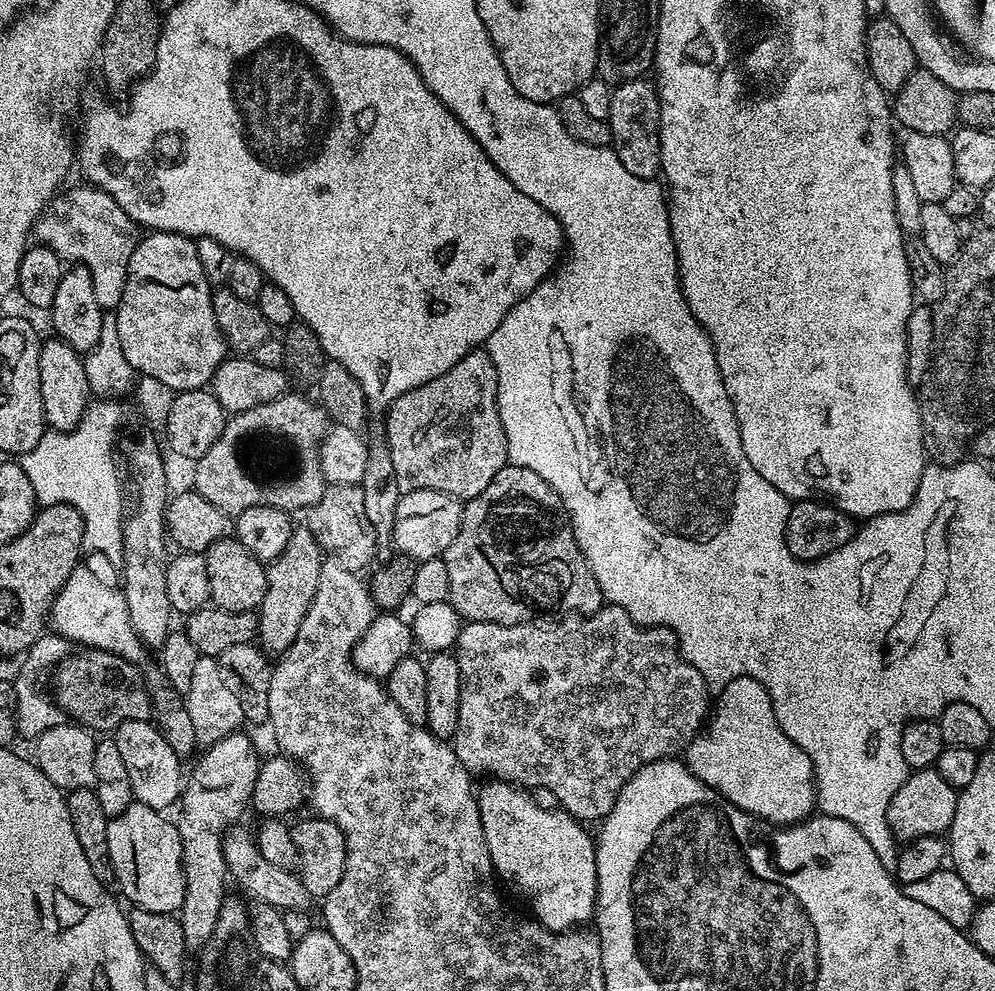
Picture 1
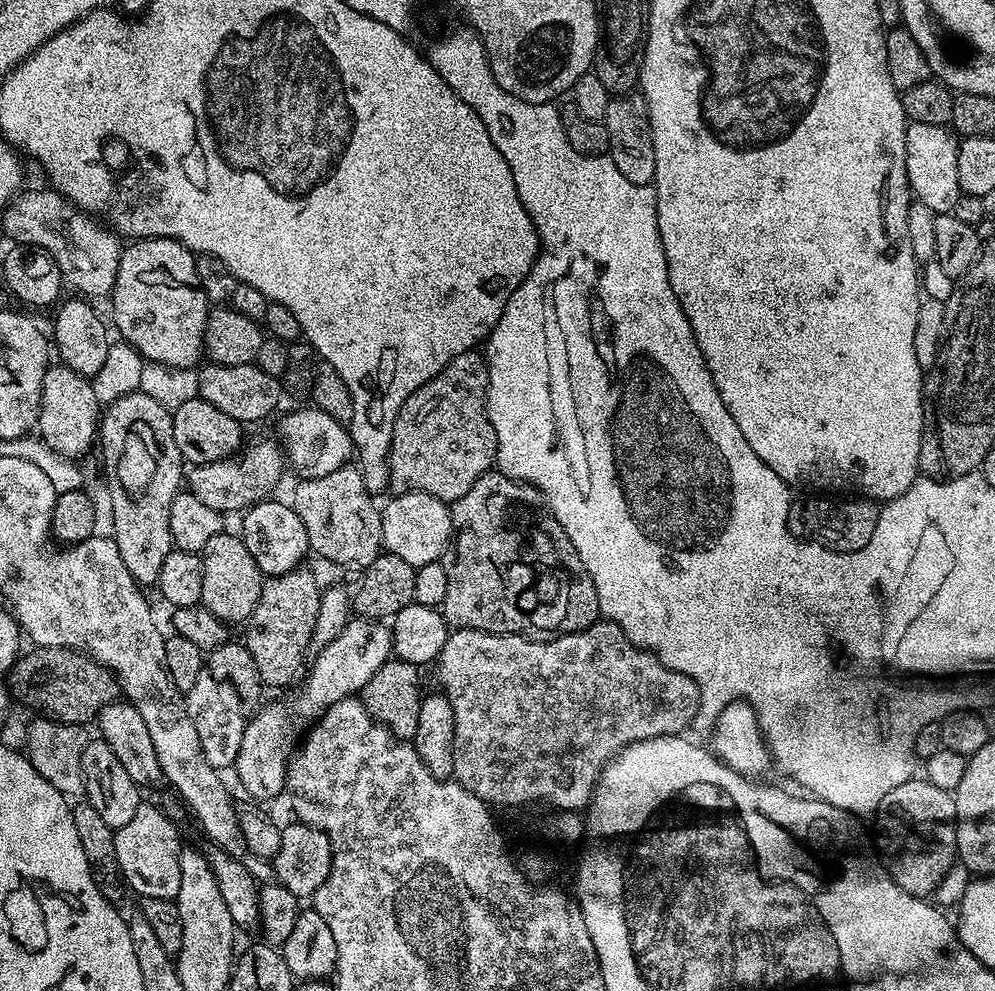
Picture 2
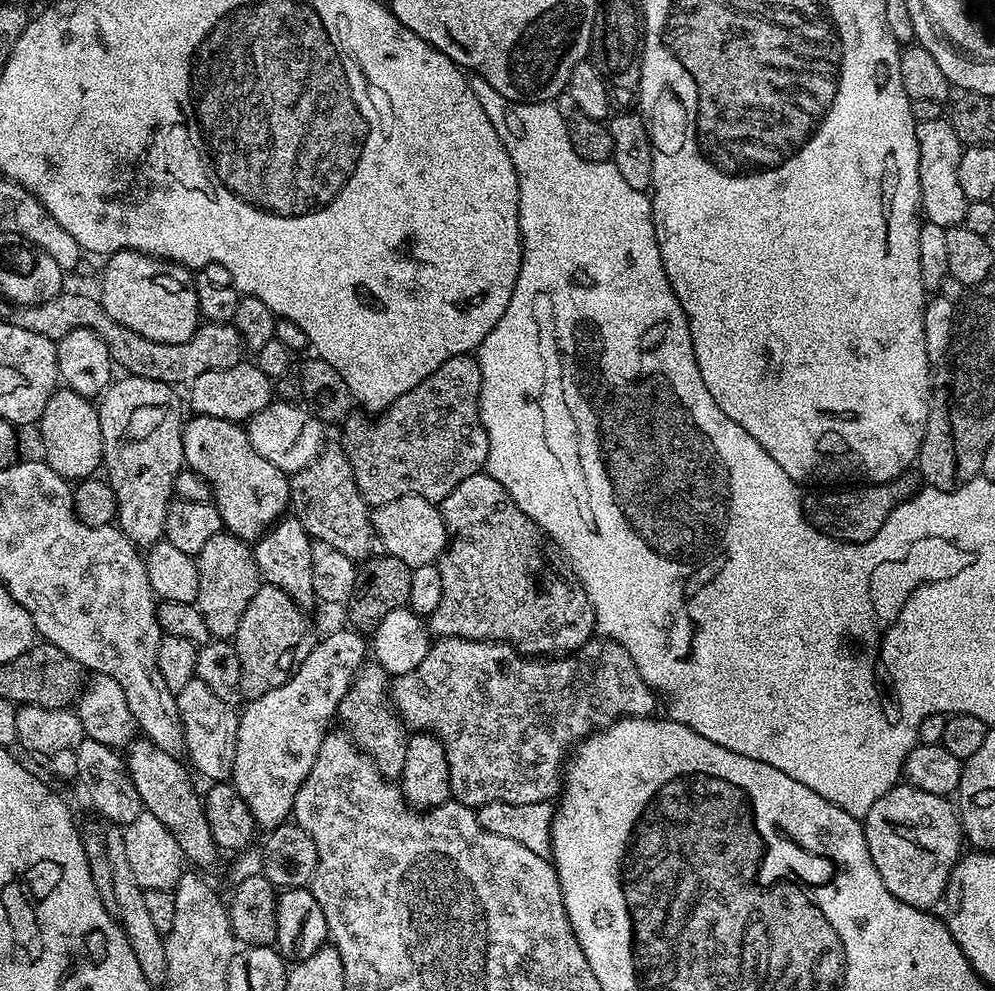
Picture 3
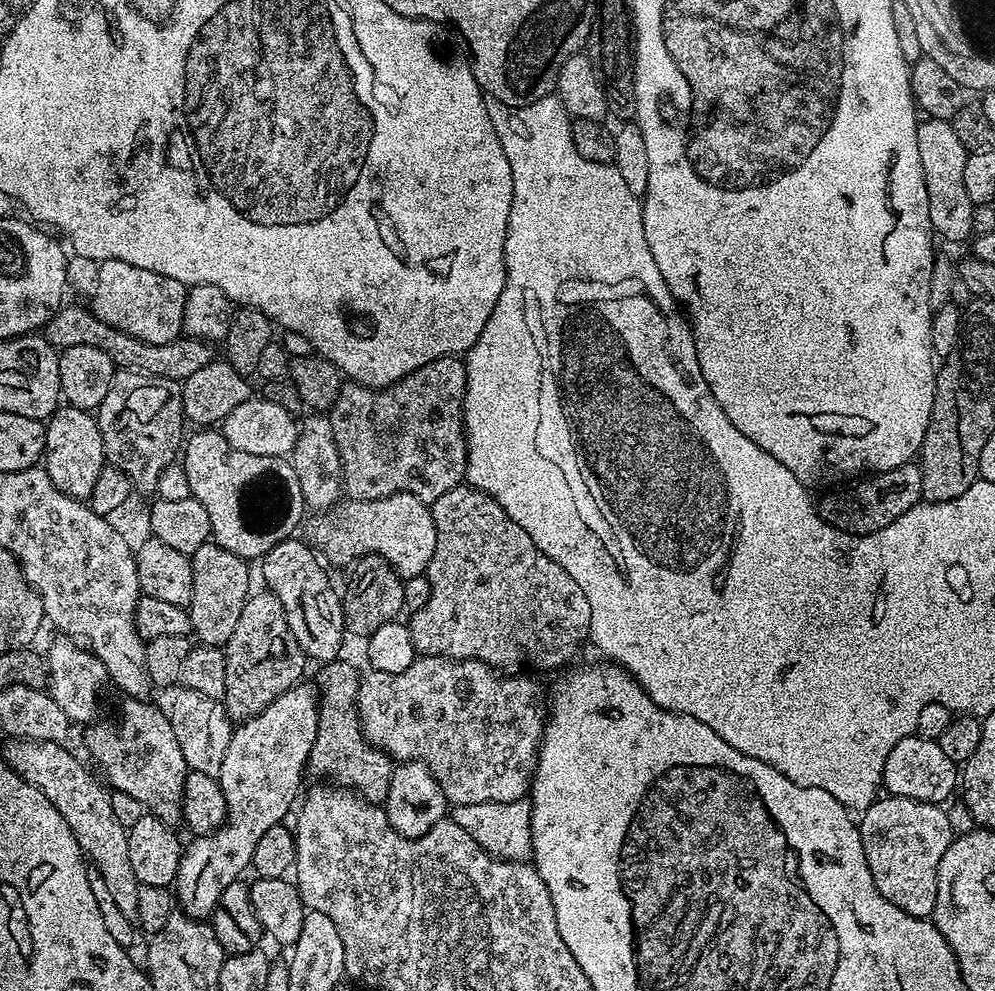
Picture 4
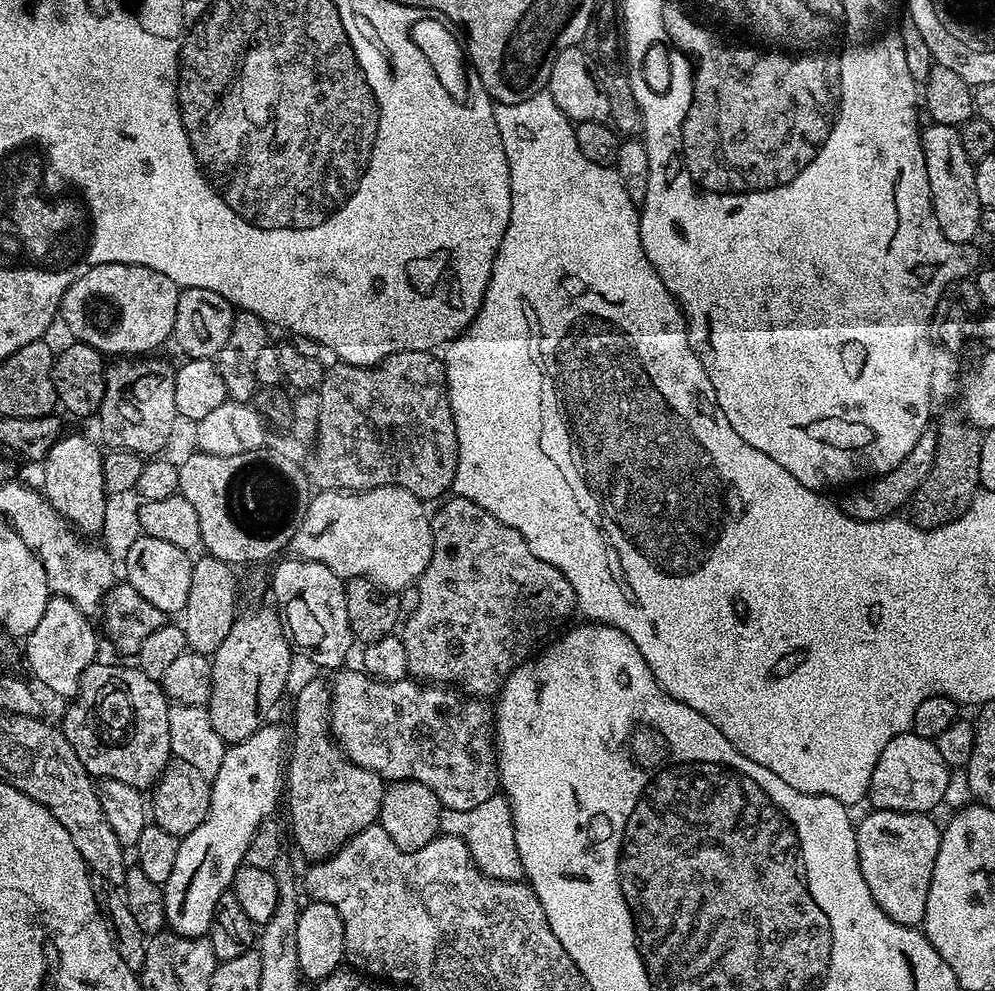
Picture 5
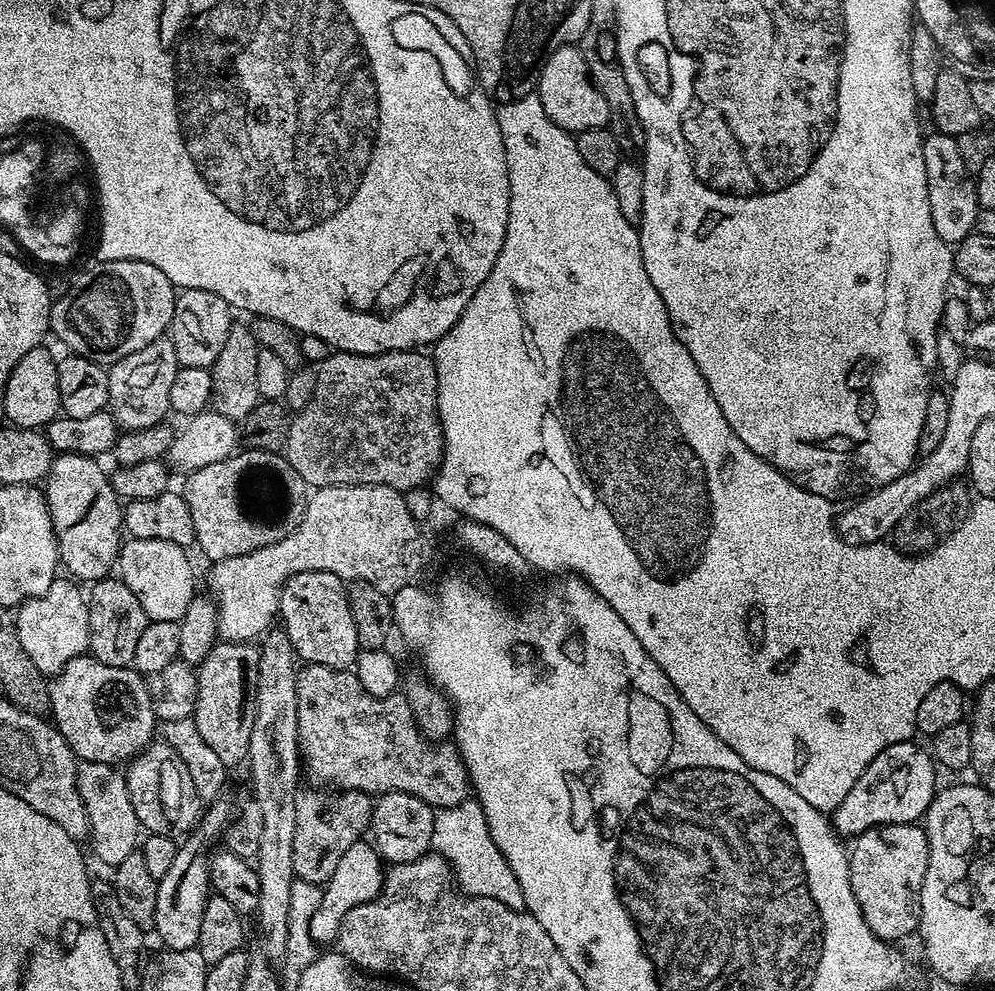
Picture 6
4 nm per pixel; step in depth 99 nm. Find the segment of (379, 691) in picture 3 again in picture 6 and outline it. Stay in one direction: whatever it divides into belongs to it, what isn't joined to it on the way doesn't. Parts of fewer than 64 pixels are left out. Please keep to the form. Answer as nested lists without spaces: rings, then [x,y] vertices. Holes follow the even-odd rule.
[[[324,790],[316,791],[320,792],[308,792],[305,796],[303,793],[299,797],[294,830],[294,877],[297,881],[304,880],[300,882],[308,886],[327,883],[337,869],[342,854],[348,847],[360,842],[369,831],[374,807],[373,797],[367,792],[340,790],[329,794]]]

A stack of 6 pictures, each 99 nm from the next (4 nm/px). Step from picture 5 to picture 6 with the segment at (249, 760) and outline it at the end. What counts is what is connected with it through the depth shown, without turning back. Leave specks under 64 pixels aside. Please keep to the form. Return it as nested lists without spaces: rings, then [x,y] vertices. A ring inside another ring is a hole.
[[[217,798],[203,809],[198,821],[199,828],[183,841],[176,849],[174,863],[170,865],[170,870],[158,882],[158,898],[154,902],[154,932],[160,935],[160,940],[167,951],[190,950],[196,947],[198,933],[202,927],[202,910],[206,910],[206,902],[210,895],[210,885],[208,882],[208,860],[204,847],[208,840],[212,840],[221,835],[228,827],[230,811],[224,798]]]

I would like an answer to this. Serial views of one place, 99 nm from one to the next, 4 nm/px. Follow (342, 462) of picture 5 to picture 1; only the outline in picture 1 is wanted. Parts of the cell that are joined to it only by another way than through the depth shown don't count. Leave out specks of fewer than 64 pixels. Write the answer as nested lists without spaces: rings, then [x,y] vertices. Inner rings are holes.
[[[487,350],[466,354],[454,366],[450,366],[446,374],[438,374],[438,378],[402,394],[402,398],[387,408],[386,416],[386,443],[401,493],[438,490],[447,496],[455,496],[461,502],[467,502],[482,494],[486,486],[494,482],[494,474],[498,474],[498,470],[509,463],[506,434],[498,414],[498,370],[494,370],[494,362]]]

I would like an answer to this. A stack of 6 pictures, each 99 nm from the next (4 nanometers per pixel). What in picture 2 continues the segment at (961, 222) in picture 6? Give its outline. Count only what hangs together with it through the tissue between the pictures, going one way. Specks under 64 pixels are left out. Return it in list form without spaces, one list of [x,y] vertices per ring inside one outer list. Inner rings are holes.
[[[911,122],[906,130],[906,174],[911,195],[917,201],[928,206],[935,214],[955,213],[961,198],[958,186],[958,146],[960,140],[951,127],[942,125],[926,125],[923,122]]]

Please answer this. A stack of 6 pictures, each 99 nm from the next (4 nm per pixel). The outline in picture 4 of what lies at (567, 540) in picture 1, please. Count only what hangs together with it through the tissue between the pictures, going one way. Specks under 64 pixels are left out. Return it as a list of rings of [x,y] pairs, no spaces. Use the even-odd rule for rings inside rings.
[[[462,483],[454,490],[446,490],[446,494],[442,494],[442,498],[435,500],[430,507],[436,531],[434,558],[430,558],[426,573],[430,584],[430,598],[420,610],[411,613],[407,621],[410,638],[417,653],[421,656],[449,656],[451,660],[480,660],[505,674],[520,674],[525,670],[532,670],[528,668],[563,669],[563,664],[588,640],[590,602],[586,594],[582,594],[582,586],[578,586],[578,582],[574,582],[574,578],[570,578],[570,574],[566,574],[566,570],[562,570],[558,562],[546,558],[546,554],[542,554],[542,550],[534,546],[534,538],[530,538],[530,534],[526,534],[526,530],[522,530],[522,526],[518,526],[518,522],[514,522],[514,518],[510,518],[510,514],[506,514],[506,510],[502,510],[502,506],[498,506],[498,502],[494,502],[494,498],[490,498],[485,492]]]

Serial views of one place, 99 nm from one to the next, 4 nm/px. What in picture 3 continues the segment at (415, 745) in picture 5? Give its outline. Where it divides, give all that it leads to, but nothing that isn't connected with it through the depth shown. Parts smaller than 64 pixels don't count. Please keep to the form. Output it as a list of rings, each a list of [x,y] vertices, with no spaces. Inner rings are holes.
[[[445,636],[433,643],[426,658],[422,658],[422,662],[418,662],[418,666],[410,670],[410,674],[397,676],[390,684],[390,703],[395,708],[396,715],[413,733],[427,732],[442,742],[450,766],[451,799],[475,809],[481,808],[486,802],[533,804],[551,801],[561,791],[562,773],[577,742],[601,728],[609,728],[615,720],[625,716],[652,716],[655,713],[656,700],[658,701],[657,693],[652,691],[652,687],[642,678],[642,674],[638,674],[638,666],[634,666],[630,654],[626,654],[622,645],[603,638],[588,640],[579,652],[564,654],[559,658],[529,658],[520,655],[511,644],[495,640],[467,640]]]

